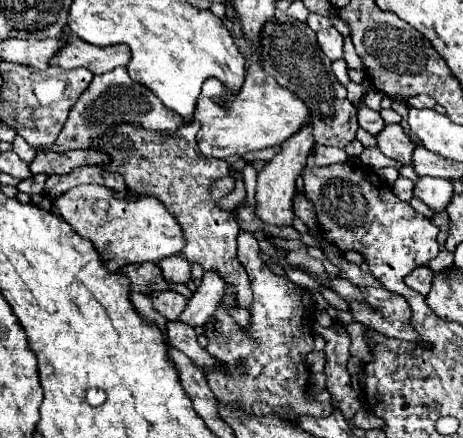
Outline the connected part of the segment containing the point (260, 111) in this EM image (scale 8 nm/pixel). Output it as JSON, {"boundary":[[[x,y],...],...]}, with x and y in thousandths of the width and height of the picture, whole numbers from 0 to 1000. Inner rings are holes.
{"boundary":[[[553,142],[536,155],[527,201],[514,219],[484,210],[484,196],[471,183],[441,187],[419,274],[436,283],[423,313],[434,352],[445,361],[492,361],[505,352],[527,356],[544,342],[613,329],[626,311],[670,283],[670,251],[635,210],[596,192],[592,178],[579,174]],[[471,219],[484,237],[471,237]]]}

